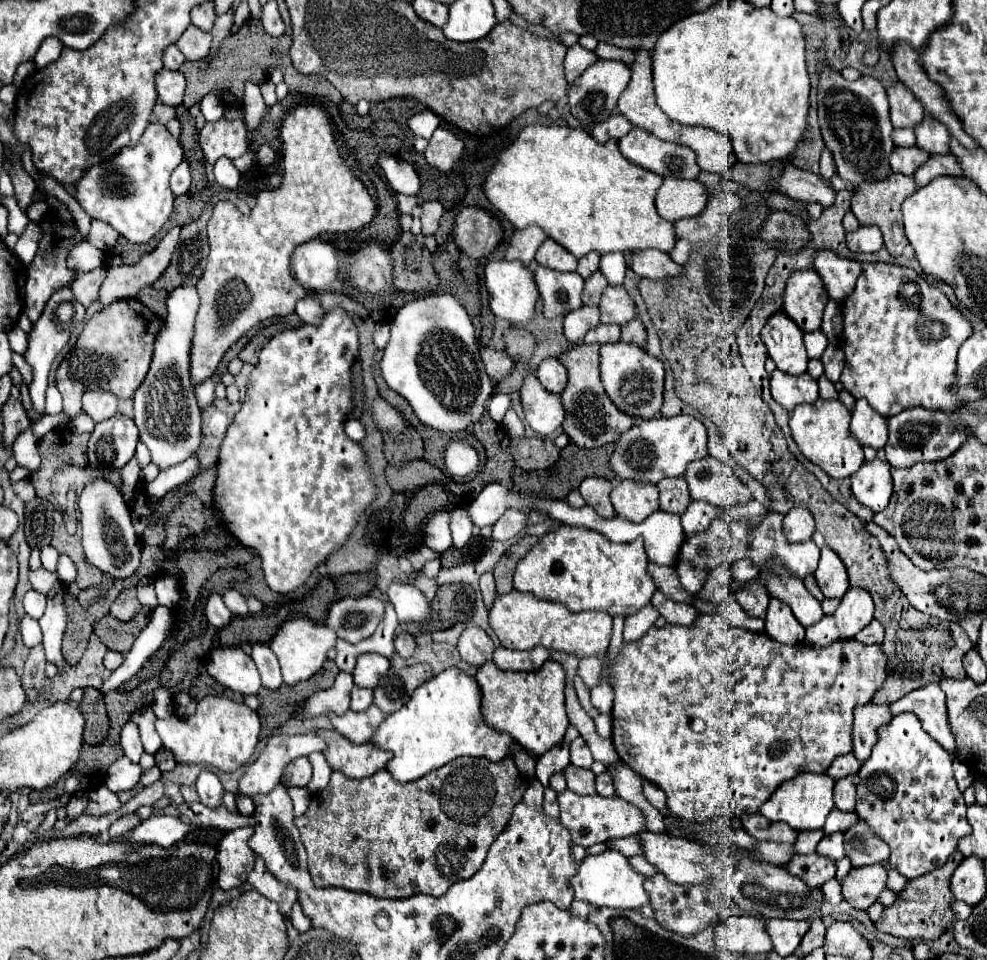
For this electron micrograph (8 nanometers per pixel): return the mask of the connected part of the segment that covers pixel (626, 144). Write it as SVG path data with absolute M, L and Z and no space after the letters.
M632 127L628 135L624 135L620 141L618 141L618 147L622 151L622 155L642 167L642 169L648 169L656 175L662 175L662 177L678 177L678 179L696 179L698 173L700 173L700 167L696 163L696 157L694 153L688 149L688 147L682 147L682 145L676 145L676 143L668 143L668 141L662 141L654 135L650 135L648 131L640 129L640 127Z

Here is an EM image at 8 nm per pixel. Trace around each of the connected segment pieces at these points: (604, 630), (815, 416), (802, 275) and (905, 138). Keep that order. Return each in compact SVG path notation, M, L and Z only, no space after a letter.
M520 591L498 595L490 609L490 627L498 635L506 649L526 651L534 647L546 647L548 651L562 651L576 657L604 657L612 637L612 617L602 611L570 613L560 603L540 601Z
M818 399L814 405L798 405L790 415L790 433L802 455L822 467L834 479L850 477L864 461L862 445L850 433L850 411L838 401Z
M814 269L796 271L786 285L784 311L804 333L818 331L828 303L828 293Z
M894 129L894 143L898 147L916 145L916 141L914 141L914 129Z

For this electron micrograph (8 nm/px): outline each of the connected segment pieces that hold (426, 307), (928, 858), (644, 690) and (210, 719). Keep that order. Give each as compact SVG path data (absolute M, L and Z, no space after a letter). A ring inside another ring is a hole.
M434 293L398 309L380 369L388 387L412 405L424 425L438 431L470 429L492 397L492 381L480 359L474 325L466 309L448 293Z
M902 713L892 717L888 725L878 729L878 741L872 749L868 761L862 763L858 771L858 795L856 795L856 813L866 821L890 847L888 863L904 877L914 879L924 873L930 873L946 863L946 859L956 851L958 839L970 833L966 821L966 803L958 791L954 773L952 773L952 753L942 749L920 725L914 713Z
M700 615L692 627L680 627L680 625L666 625L662 629L652 627L640 641L626 643L622 647L622 653L618 661L614 663L614 731L612 741L620 755L620 761L632 767L638 775L644 779L656 783L660 789L664 789L668 797L670 811L686 821L708 821L714 815L720 815L724 819L740 819L744 811L756 813L762 803L768 801L768 797L784 783L794 779L800 773L824 773L834 757L842 753L852 751L852 711L856 705L866 705L872 695L882 687L882 681L886 677L886 657L880 649L880 645L862 645L858 641L846 639L836 641L830 647L810 647L806 643L798 643L794 647L782 645L774 639L770 639L766 633L750 633L746 629L734 629L726 625L726 621L720 615Z
M210 695L210 697L204 697L202 701L198 701L196 713L184 721L180 721L174 715L170 715L166 719L158 719L156 731L162 739L162 745L176 755L178 763L208 763L220 771L230 773L230 771L240 769L254 755L254 749L256 749L258 737L260 737L260 715L254 709L250 709L246 703L236 703L226 697L212 697Z

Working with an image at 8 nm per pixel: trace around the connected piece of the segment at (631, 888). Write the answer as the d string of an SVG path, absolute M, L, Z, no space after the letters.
M604 851L600 855L588 855L580 865L578 865L578 873L570 879L570 887L574 889L574 899L580 899L580 901L586 901L598 909L602 907L612 907L612 909L640 909L642 905L648 903L648 895L642 887L644 883L644 875L636 873L630 865L628 865L628 859L618 853L618 851Z

